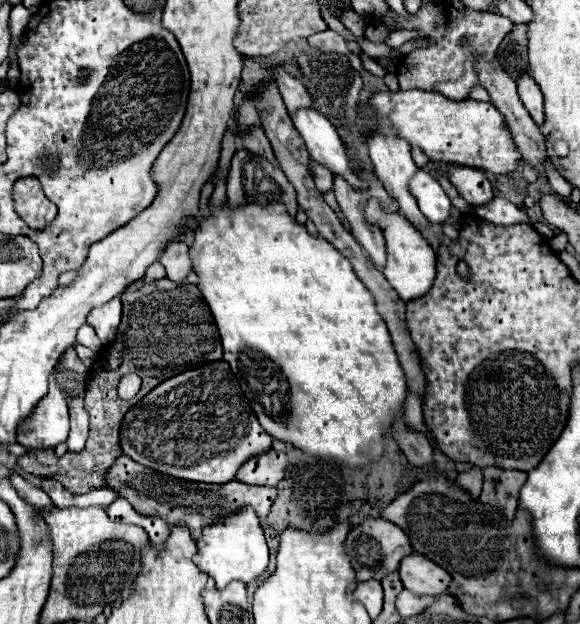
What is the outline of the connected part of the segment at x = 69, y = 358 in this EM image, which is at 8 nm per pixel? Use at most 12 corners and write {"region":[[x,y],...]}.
{"region":[[74,346],[60,354],[56,368],[86,372]]}

